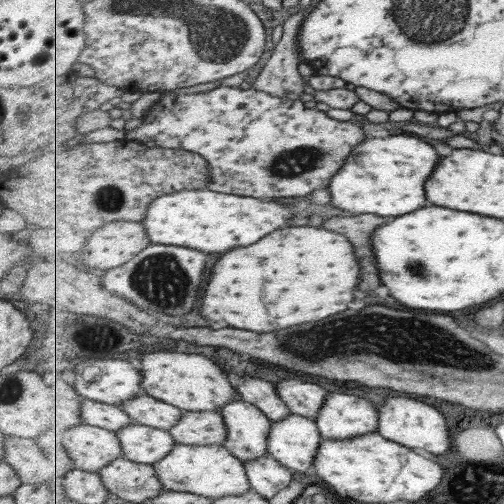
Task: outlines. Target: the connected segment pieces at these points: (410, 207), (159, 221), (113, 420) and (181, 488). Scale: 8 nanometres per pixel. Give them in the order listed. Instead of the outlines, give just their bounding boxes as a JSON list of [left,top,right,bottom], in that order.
[[331,135,439,216],[143,188,293,252],[81,397,136,432],[154,443,252,501]]

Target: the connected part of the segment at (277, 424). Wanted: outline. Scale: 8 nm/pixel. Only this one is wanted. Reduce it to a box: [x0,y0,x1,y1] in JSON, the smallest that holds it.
[268,413,323,473]

